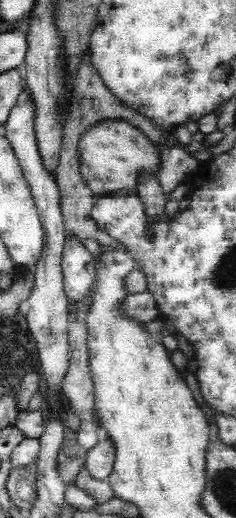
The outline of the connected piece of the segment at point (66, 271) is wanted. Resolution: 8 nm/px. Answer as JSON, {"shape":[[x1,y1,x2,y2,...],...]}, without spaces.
{"shape":[[66,234,61,267,65,293,69,302,86,296,88,288,92,286,93,278,96,278,96,267,82,238]]}

